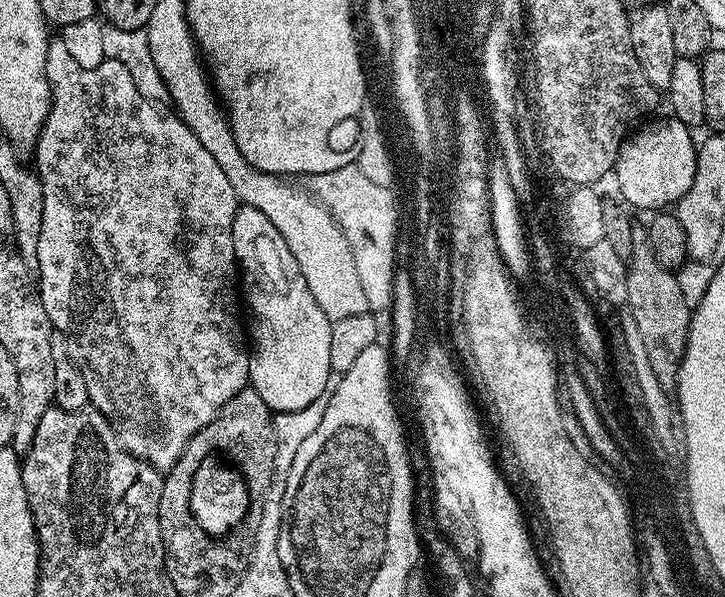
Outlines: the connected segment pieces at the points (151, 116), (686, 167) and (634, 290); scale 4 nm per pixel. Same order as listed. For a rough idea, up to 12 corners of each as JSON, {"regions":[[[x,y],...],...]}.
{"regions":[[[52,38],[34,265],[164,474],[250,384],[218,162]],[[675,118],[620,147],[623,203],[668,210],[694,182],[697,141]],[[633,231],[626,263],[634,314],[654,376],[675,389],[690,305],[676,272]]]}

